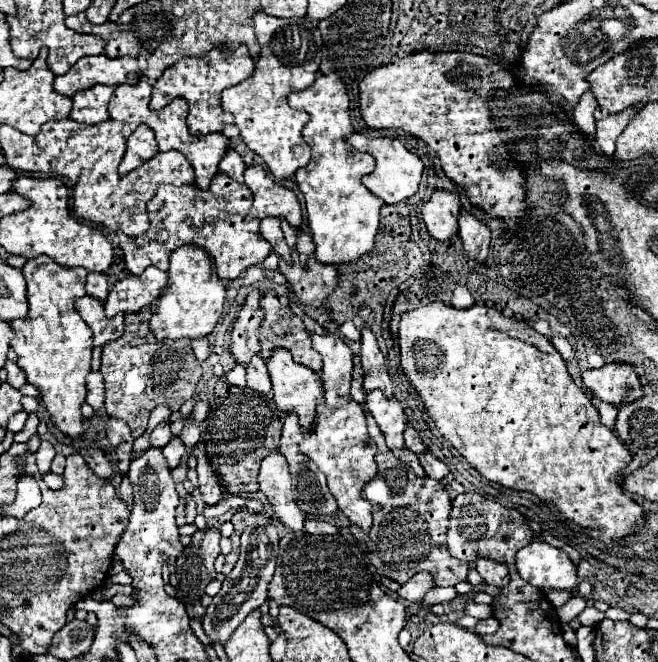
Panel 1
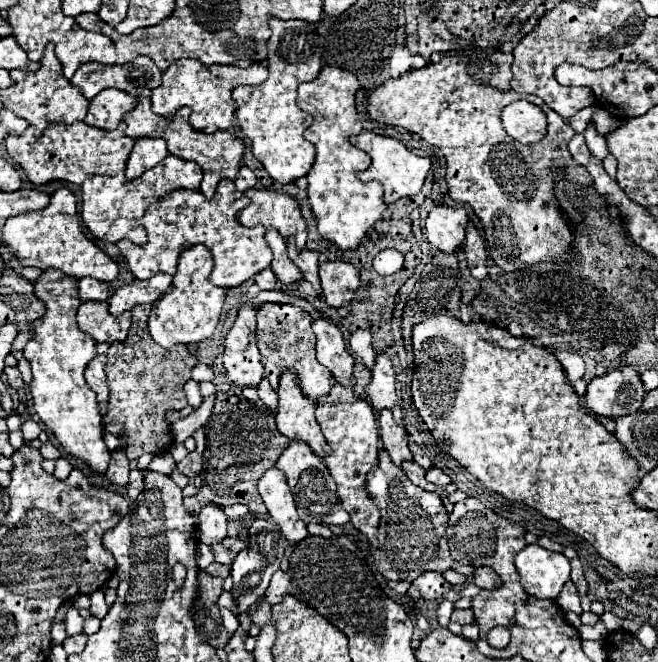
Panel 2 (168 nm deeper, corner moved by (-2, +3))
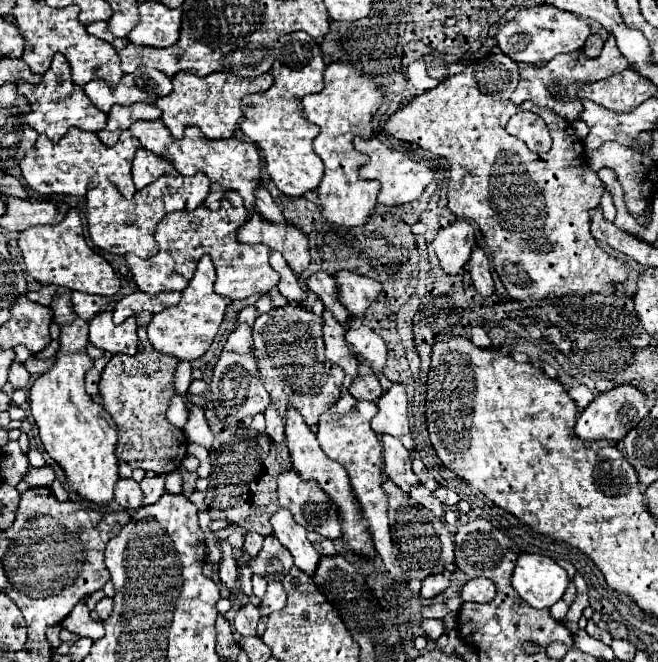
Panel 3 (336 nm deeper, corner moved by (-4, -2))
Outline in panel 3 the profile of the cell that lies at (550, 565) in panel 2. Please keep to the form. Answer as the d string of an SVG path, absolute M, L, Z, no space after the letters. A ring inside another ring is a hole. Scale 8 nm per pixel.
M520 554L512 588L532 608L550 608L556 604L568 586L568 574L552 558L540 554Z

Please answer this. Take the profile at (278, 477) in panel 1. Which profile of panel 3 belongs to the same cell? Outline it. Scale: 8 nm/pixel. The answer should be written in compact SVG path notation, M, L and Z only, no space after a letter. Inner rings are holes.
M284 508L278 510L272 516L270 522L272 522L272 528L274 528L274 536L294 556L294 564L304 574L312 576L312 572L316 572L316 564L320 562L320 554L314 550L314 546L306 538L306 530L300 524L296 524L292 520L292 514L288 510L284 510Z

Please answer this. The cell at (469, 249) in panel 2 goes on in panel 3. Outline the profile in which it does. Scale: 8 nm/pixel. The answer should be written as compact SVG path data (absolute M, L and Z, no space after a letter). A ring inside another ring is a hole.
M476 248L472 252L472 258L466 264L466 270L470 272L474 288L476 288L476 292L480 296L488 298L488 296L494 294L494 282L492 282L492 274L490 274L490 262L488 262L488 256L484 254L482 248Z

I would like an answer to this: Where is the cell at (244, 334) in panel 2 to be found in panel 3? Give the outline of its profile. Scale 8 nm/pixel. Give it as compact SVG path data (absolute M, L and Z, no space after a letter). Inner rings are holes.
M240 324L228 336L228 340L222 348L222 354L214 366L208 394L210 394L210 400L214 404L214 414L220 420L232 416L238 422L244 422L246 418L252 418L252 416L256 416L268 408L270 396L258 378L258 368L256 368L254 348L252 348L252 328L248 324Z

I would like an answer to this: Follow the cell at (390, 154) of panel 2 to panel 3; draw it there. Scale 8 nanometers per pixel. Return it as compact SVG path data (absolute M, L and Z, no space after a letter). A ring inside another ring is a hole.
M360 136L354 138L354 144L360 152L368 154L368 162L360 166L360 176L368 178L368 180L378 180L380 182L380 192L378 192L378 202L384 206L396 206L396 204L406 204L416 200L424 188L432 182L434 170L428 168L424 162L414 162L410 160L404 152L398 150L390 150L386 148L378 138L370 138L364 140Z

